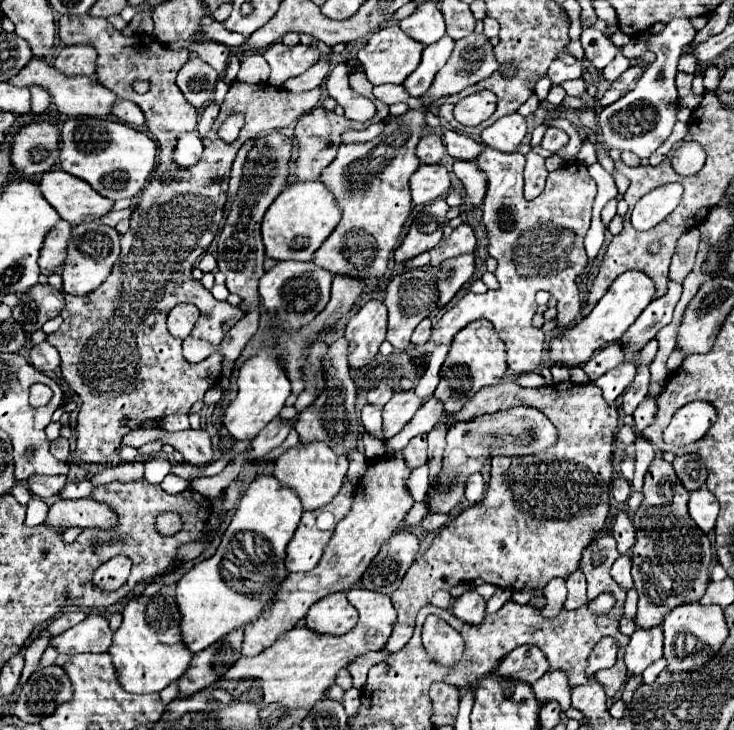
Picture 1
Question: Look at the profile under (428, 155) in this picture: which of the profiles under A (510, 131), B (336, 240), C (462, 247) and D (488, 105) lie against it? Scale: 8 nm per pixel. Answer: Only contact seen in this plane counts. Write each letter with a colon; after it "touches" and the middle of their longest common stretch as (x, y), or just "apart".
A: apart
B: touches (416, 146)
C: apart
D: apart

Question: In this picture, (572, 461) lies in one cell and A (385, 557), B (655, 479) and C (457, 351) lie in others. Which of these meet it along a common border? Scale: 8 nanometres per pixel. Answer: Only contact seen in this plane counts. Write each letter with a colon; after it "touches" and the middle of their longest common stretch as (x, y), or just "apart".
A: touches (404, 576)
B: apart
C: touches (476, 392)

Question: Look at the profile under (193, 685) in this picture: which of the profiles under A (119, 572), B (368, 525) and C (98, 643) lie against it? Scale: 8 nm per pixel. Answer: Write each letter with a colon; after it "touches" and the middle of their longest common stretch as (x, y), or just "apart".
A: apart
B: touches (242, 642)
C: apart

